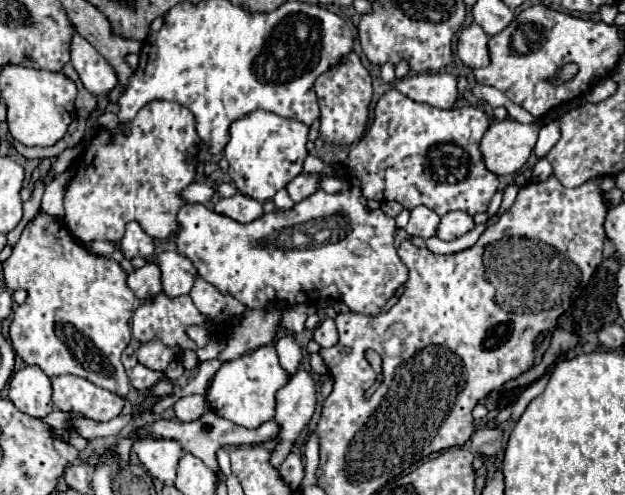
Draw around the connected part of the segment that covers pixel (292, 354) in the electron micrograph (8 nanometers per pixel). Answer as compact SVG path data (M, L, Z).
M284 335L282 339L278 339L276 351L278 351L278 357L280 357L280 367L288 373L288 377L292 377L298 371L298 365L300 365L300 359L302 359L300 347L296 345L294 337Z

